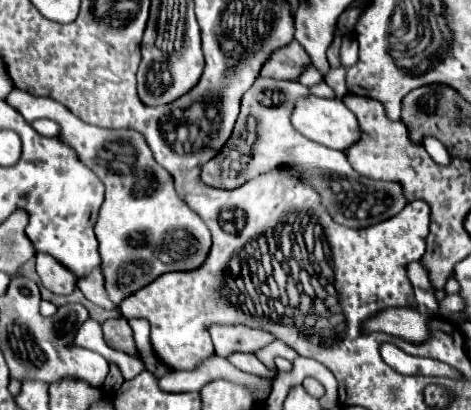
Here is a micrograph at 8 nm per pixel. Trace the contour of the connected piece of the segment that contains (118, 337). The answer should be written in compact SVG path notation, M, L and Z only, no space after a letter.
M121 318L121 320L107 320L103 324L105 342L111 348L115 348L115 350L123 350L125 354L129 354L133 358L141 358L135 342L133 342L133 334L129 334L129 330L131 330L131 326L127 324L125 318Z

